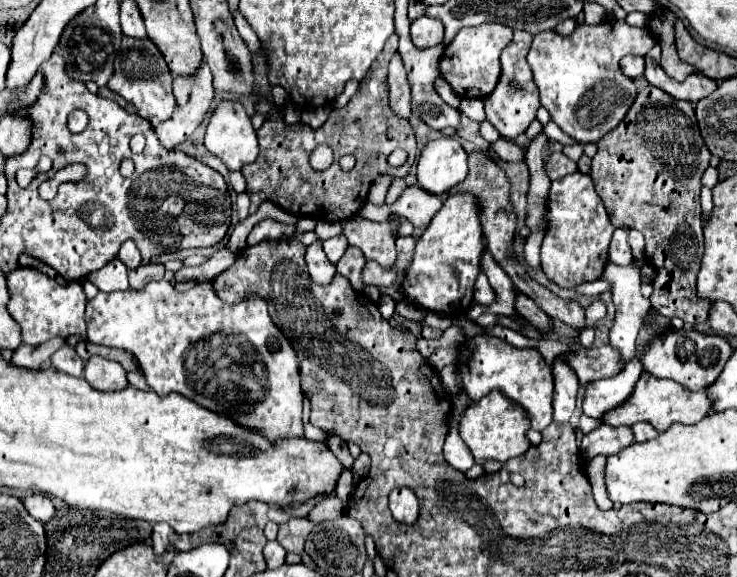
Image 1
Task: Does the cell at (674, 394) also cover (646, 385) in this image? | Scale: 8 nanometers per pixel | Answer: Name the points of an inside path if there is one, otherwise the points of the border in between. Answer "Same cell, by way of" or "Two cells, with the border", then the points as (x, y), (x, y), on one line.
Same cell, by way of (662, 388)

